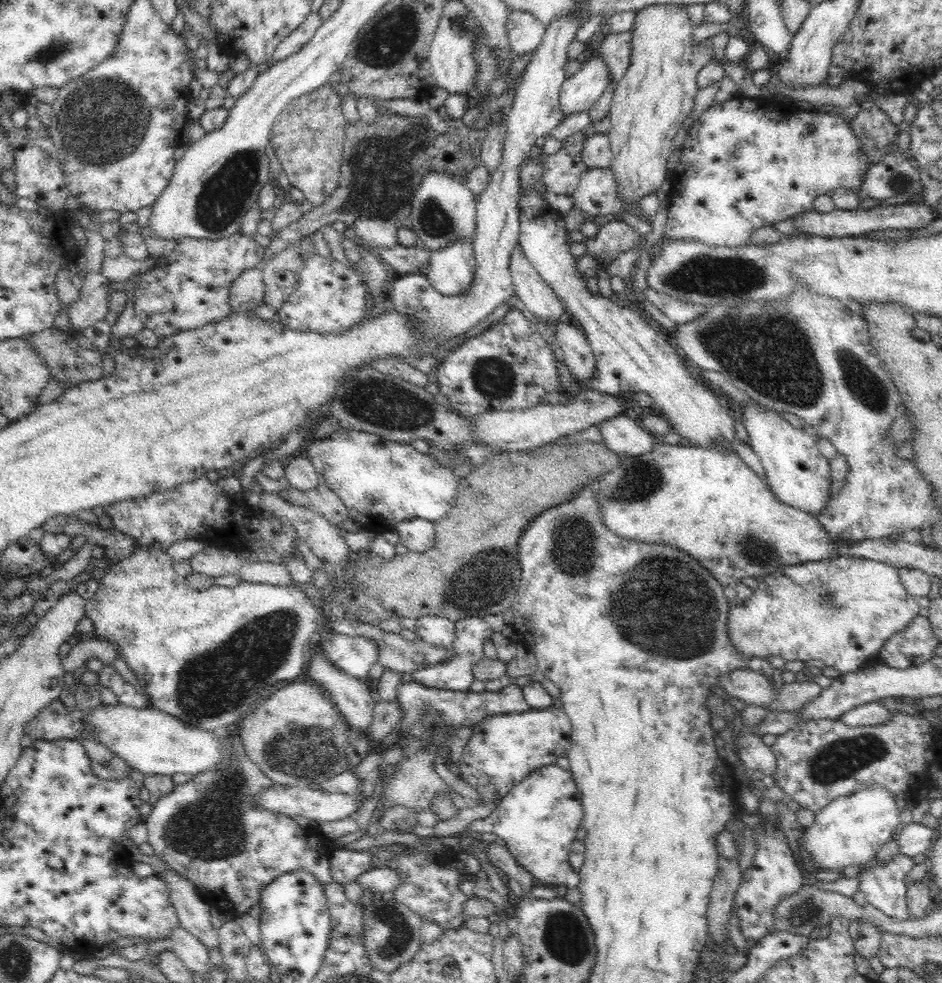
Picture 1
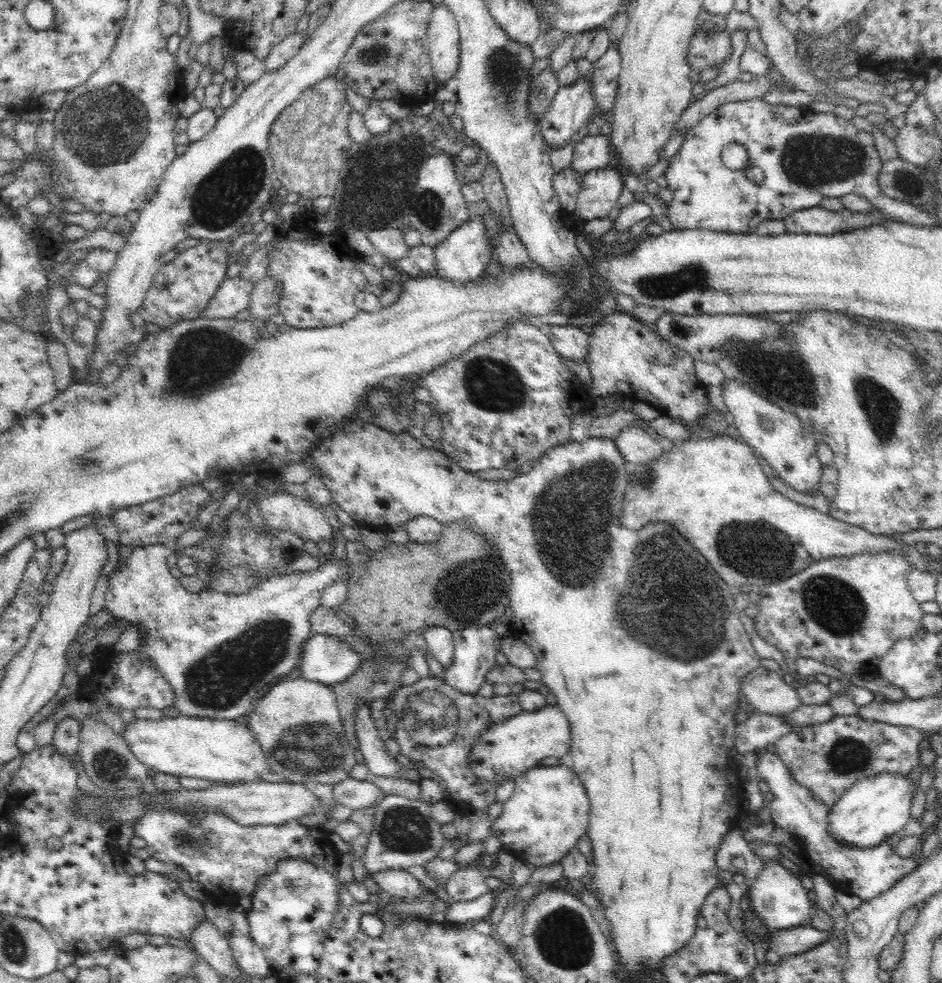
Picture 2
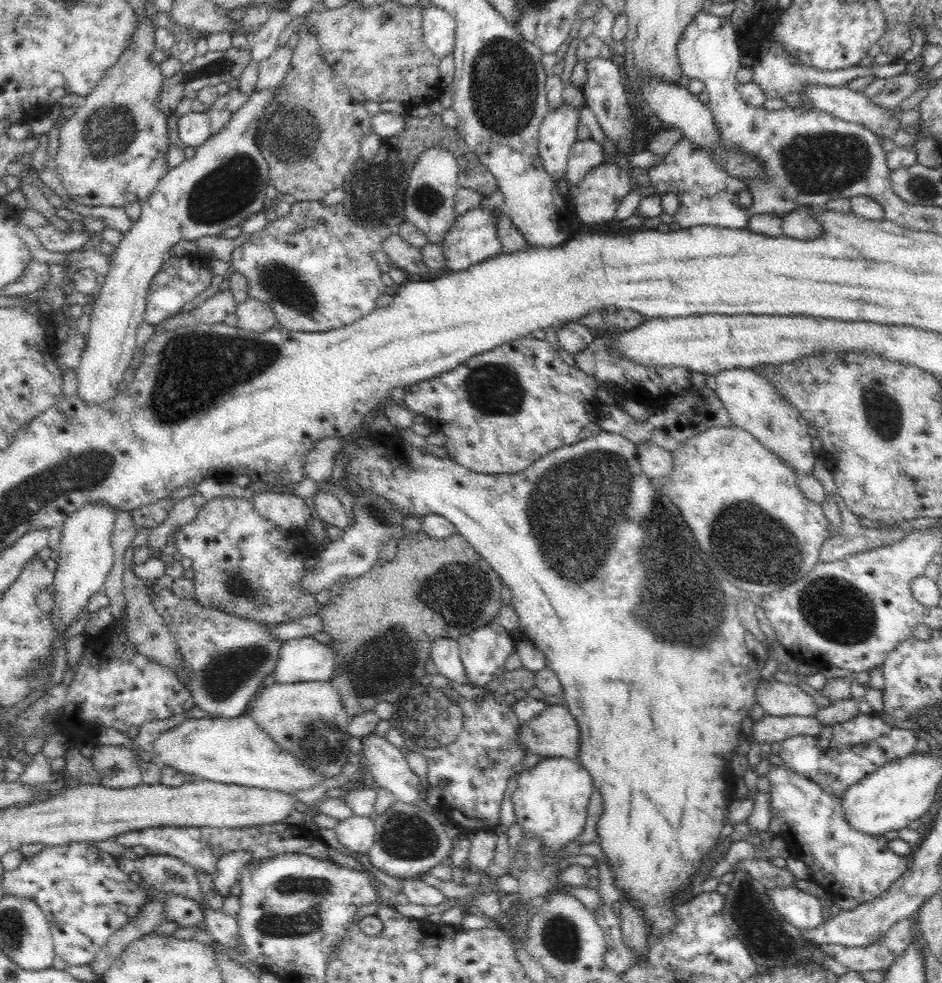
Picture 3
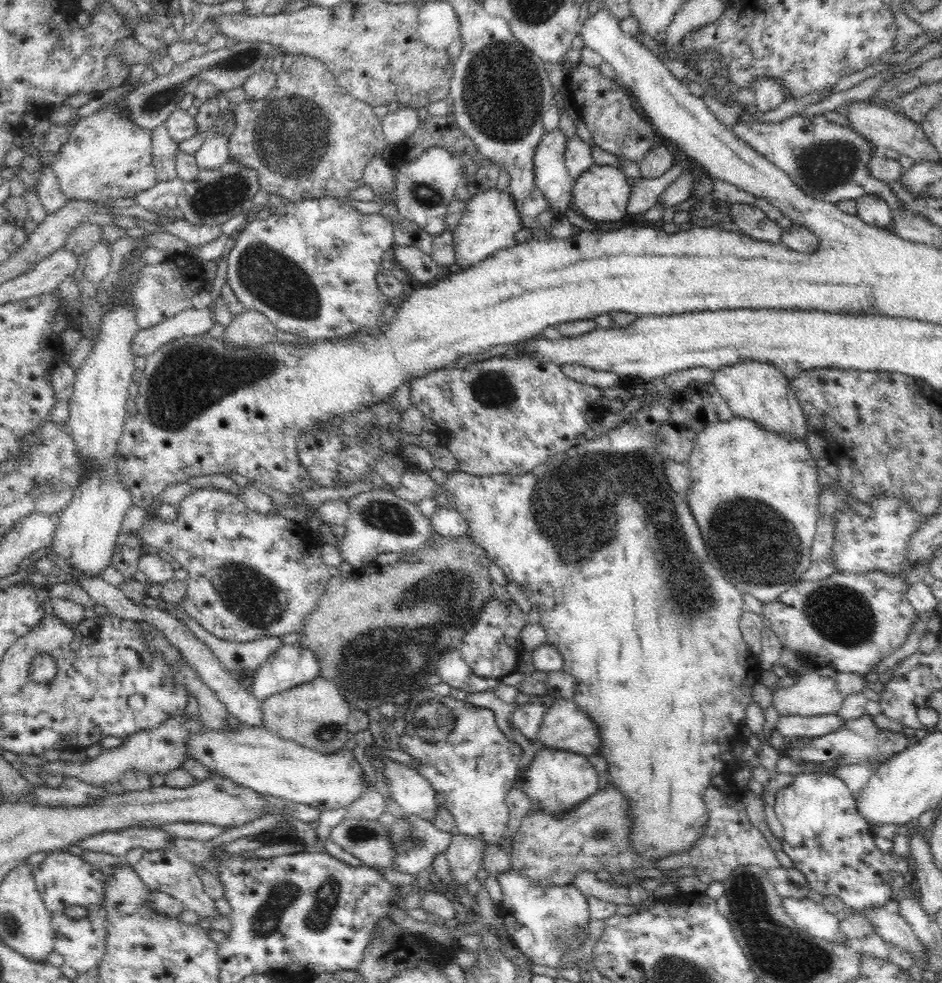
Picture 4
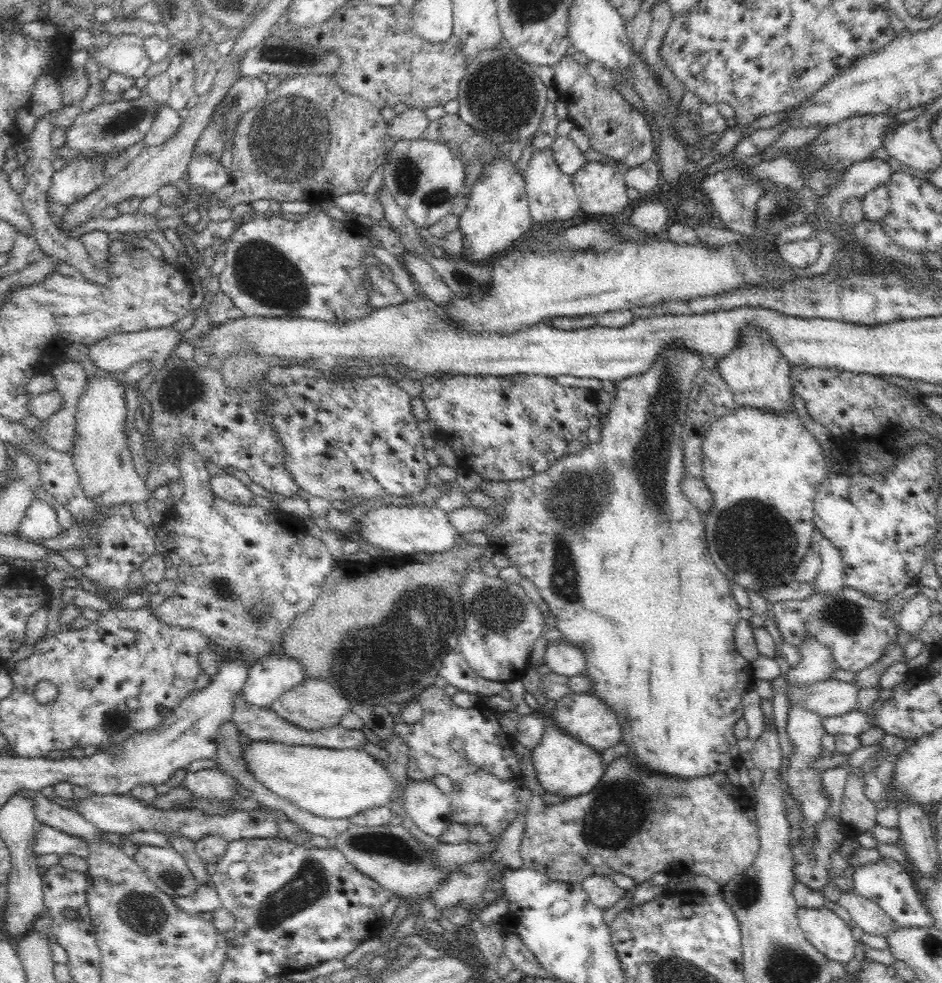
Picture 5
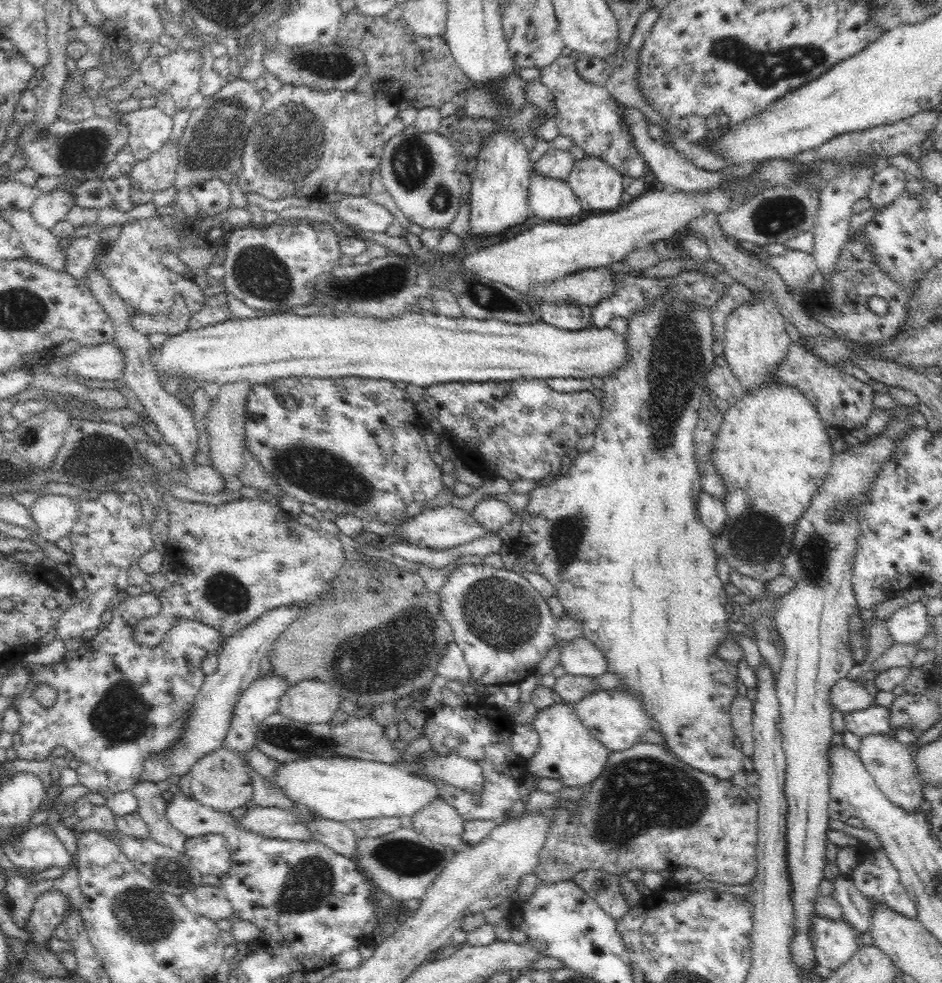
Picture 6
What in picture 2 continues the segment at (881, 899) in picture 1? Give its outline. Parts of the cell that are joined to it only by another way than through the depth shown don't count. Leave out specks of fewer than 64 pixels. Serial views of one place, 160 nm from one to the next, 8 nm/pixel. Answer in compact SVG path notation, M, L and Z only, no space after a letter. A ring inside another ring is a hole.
M767 749L754 752L757 752L758 762L753 772L760 781L768 784L773 794L773 800L768 804L772 822L790 833L803 850L803 858L811 865L818 865L822 869L820 873L828 877L835 890L855 895L866 902L891 890L917 868L915 857L899 856L886 841L868 849L834 841L828 821L831 807L818 800L805 786L798 784L776 753Z

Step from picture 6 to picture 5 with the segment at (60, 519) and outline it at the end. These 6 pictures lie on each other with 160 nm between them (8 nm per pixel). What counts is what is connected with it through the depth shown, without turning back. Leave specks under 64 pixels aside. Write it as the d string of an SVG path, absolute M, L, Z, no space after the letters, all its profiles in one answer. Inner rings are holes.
M39 498L32 500L20 521L17 532L20 532L20 536L32 540L54 538L60 533L56 509Z

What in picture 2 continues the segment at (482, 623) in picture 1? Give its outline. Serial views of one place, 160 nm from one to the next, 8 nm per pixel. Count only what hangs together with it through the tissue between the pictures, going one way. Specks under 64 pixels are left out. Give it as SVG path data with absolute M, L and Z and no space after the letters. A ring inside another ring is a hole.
M474 626L453 632L455 651L450 666L444 669L444 682L462 693L474 694L487 681L486 675L494 669L496 654L501 652L501 637L490 626Z

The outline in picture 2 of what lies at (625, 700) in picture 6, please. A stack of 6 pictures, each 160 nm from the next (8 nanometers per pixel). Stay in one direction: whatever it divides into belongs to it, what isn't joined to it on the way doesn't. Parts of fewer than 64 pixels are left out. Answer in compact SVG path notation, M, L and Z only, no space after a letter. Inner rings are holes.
M546 705L532 712L522 711L508 720L486 729L472 745L469 765L480 780L502 783L517 779L530 768L538 767L542 758L560 759L571 752L571 724L556 705Z

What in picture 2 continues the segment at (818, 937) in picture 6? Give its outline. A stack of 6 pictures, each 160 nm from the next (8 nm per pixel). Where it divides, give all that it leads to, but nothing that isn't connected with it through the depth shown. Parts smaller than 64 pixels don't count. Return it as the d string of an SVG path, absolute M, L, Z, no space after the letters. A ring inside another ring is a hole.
M775 859L766 861L766 868L760 872L756 882L749 888L752 910L762 917L765 925L771 930L778 931L810 924L815 905L813 896L802 887L799 875L782 868L780 862L776 862Z

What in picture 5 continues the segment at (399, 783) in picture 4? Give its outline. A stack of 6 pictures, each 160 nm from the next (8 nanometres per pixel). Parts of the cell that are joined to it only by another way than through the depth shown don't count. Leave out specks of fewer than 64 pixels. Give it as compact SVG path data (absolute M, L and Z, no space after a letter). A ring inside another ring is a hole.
M409 780L403 792L403 807L406 815L419 830L440 839L452 826L451 798L432 780Z

